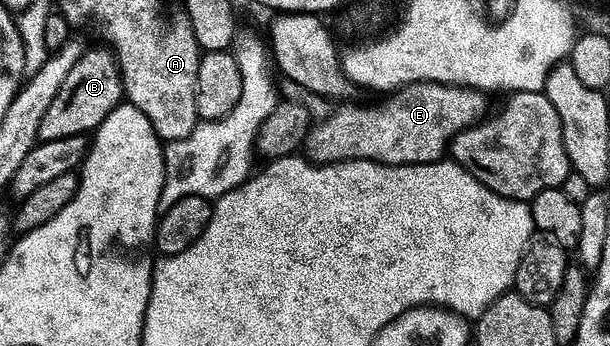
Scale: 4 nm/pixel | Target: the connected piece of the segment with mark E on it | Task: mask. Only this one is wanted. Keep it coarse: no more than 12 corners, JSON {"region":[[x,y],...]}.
{"region":[[419,82],[310,127],[311,163],[417,168],[487,117],[487,95]]}

